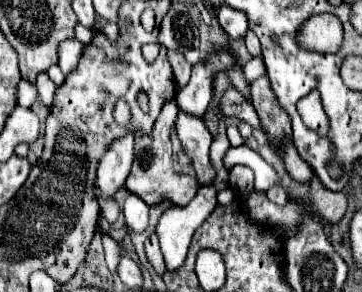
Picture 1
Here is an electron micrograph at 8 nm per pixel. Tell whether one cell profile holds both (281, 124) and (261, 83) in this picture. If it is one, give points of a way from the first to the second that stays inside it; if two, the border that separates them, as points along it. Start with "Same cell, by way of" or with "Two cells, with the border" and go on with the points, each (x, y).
Same cell, by way of (273, 103)

